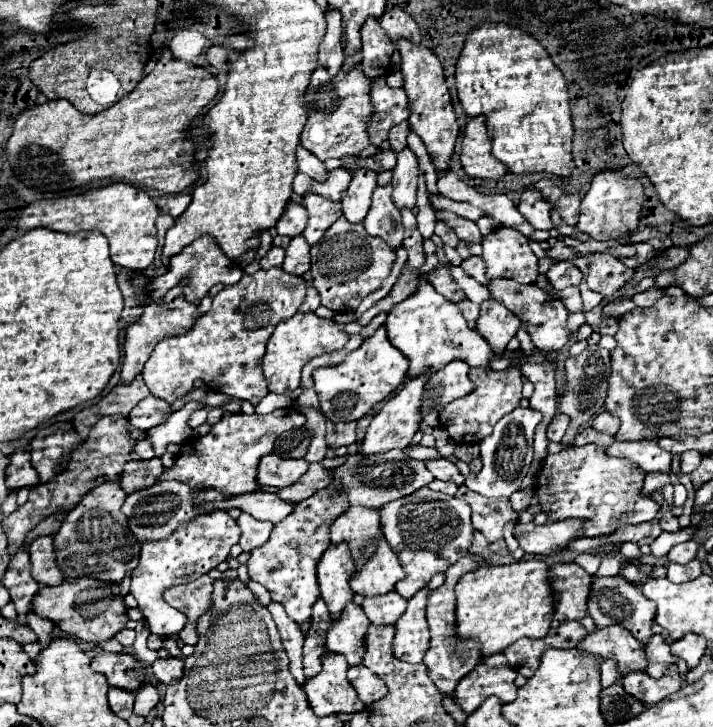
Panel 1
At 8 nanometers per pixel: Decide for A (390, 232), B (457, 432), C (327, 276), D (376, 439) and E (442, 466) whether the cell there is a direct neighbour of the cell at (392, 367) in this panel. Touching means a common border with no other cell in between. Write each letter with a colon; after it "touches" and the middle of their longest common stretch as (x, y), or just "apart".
A: apart
B: apart
C: apart
D: touches (401, 385)
E: apart

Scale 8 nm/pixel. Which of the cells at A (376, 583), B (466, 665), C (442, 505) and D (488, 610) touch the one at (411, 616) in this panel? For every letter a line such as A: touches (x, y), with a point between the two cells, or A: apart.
A: apart
B: touches (427, 625)
C: touches (416, 593)
D: apart

